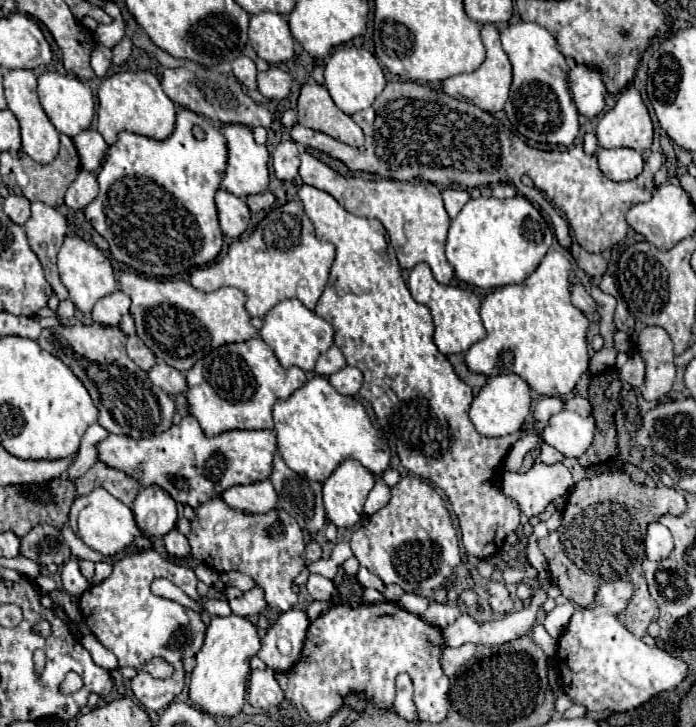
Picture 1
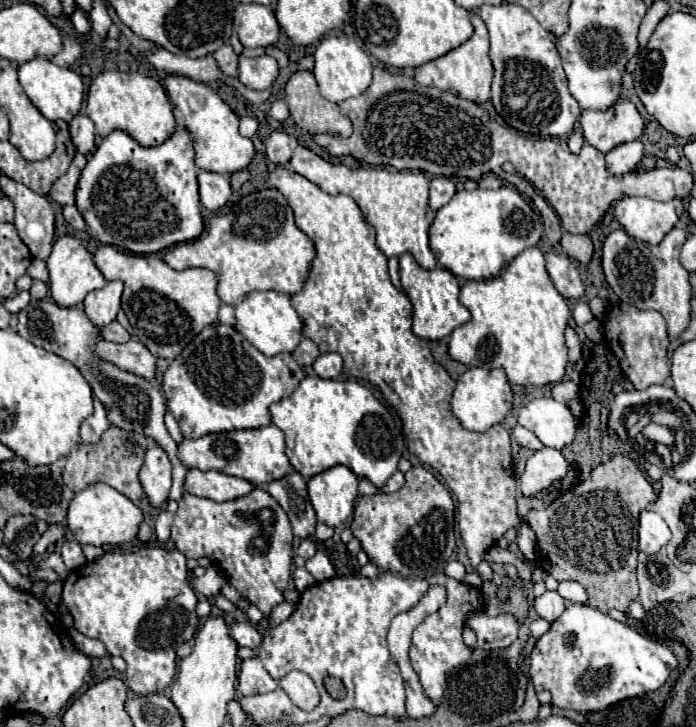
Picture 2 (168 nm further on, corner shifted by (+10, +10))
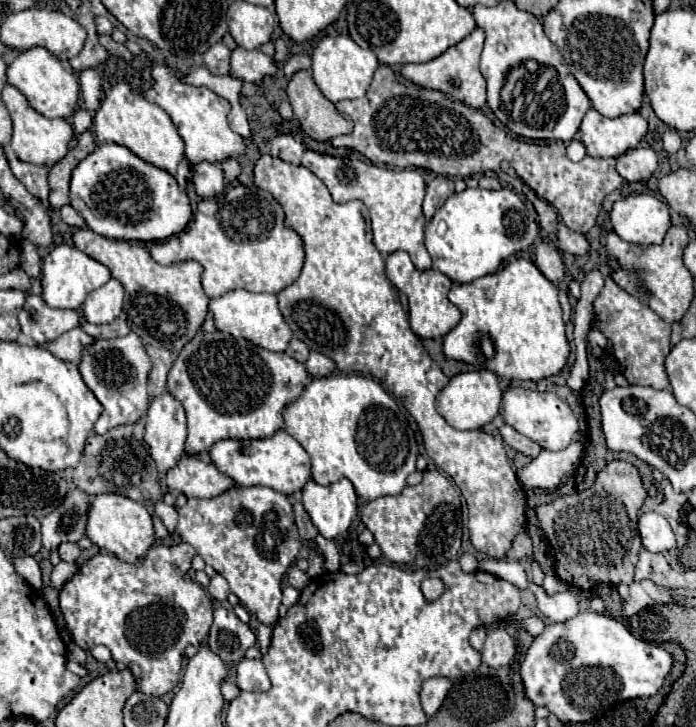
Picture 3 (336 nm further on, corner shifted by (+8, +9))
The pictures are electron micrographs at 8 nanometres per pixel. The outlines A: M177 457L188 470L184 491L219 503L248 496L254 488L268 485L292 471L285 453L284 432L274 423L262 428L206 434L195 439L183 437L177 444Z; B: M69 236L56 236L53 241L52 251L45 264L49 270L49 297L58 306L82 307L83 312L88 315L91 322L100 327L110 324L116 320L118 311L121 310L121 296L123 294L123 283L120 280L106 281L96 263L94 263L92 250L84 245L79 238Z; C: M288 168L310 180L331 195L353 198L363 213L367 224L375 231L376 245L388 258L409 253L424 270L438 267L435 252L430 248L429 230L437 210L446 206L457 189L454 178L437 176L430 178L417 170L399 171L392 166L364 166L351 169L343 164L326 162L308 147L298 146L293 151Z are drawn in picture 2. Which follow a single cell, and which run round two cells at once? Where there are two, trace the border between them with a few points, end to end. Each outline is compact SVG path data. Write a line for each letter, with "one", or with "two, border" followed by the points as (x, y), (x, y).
A: two, border (188, 470), (190, 468), (202, 470), (215, 469), (229, 475), (243, 477), (257, 486)
B: two, border (107, 281), (102, 287), (90, 291), (83, 298), (81, 306)
C: two, border (431, 178), (428, 187), (427, 203), (436, 211)

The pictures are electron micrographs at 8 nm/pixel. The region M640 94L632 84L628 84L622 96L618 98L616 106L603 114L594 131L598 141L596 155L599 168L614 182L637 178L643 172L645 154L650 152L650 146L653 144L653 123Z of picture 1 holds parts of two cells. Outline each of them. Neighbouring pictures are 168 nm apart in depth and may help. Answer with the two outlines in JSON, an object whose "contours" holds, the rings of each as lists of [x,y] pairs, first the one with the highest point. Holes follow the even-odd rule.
{"contours":[[[[632,84],[623,92],[616,102],[616,106],[611,110],[606,111],[599,119],[596,128],[595,136],[598,141],[598,148],[616,149],[616,148],[631,148],[643,154],[650,152],[652,146],[653,123],[648,115],[648,108],[644,104],[641,93]]],[[[631,148],[597,149],[597,159],[602,173],[614,182],[634,180],[643,172],[645,154]]]]}

